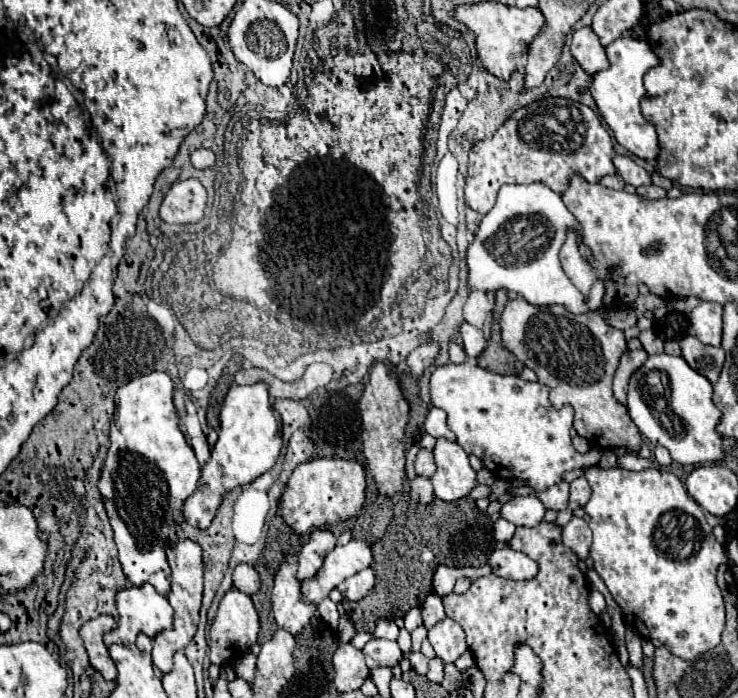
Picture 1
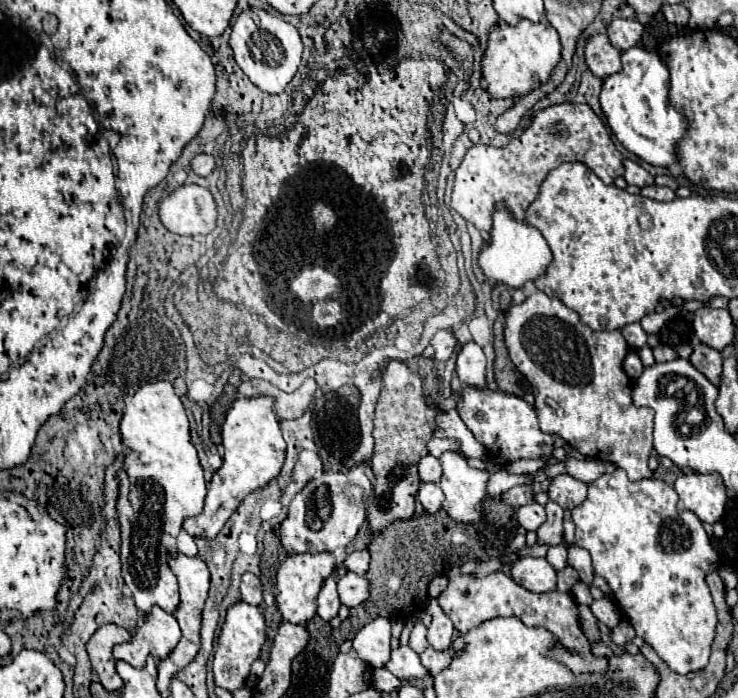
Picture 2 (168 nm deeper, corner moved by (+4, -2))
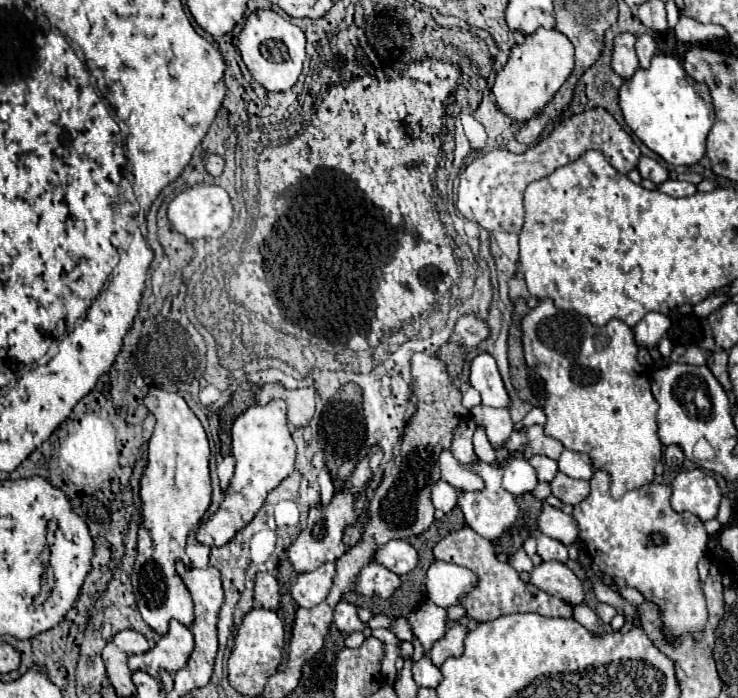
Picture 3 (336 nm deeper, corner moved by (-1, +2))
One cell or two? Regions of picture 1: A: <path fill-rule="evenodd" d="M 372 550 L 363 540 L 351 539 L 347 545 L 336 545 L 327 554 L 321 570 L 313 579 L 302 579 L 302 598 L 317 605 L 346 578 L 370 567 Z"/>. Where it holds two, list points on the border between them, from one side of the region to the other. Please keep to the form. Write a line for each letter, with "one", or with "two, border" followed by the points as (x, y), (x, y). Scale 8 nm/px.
A: one

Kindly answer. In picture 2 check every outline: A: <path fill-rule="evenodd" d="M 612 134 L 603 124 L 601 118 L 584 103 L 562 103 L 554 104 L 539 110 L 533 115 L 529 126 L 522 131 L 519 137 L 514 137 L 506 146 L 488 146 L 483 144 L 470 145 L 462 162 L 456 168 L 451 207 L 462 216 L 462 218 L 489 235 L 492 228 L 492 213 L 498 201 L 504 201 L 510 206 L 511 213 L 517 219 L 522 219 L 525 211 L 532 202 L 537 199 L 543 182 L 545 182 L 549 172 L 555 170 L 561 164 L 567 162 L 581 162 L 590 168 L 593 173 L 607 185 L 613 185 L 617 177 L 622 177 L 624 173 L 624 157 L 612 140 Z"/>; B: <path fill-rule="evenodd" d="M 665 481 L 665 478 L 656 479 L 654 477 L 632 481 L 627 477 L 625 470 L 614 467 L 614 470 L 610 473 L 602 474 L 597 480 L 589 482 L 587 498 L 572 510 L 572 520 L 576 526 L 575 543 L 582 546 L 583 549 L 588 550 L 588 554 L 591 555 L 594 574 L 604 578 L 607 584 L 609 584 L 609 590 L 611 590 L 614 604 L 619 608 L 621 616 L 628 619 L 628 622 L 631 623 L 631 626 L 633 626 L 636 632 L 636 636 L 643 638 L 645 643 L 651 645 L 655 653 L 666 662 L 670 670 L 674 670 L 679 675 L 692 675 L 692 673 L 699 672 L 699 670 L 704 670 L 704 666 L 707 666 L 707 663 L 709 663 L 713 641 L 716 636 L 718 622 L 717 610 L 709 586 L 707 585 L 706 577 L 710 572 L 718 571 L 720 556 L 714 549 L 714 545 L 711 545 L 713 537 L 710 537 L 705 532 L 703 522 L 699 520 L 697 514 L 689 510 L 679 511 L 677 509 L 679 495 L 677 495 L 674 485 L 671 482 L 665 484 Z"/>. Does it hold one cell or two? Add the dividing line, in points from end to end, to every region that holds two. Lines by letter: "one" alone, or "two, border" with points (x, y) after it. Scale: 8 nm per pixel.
A: one
B: one

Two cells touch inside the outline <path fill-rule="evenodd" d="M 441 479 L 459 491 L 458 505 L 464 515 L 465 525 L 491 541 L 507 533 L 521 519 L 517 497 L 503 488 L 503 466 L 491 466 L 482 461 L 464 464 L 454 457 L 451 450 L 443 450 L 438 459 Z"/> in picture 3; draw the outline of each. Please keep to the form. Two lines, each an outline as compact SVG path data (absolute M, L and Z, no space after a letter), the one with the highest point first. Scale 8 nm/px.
M443 450L438 459L441 479L461 492L478 492L484 490L482 477L473 469L474 464L464 464L454 457L451 450Z
M478 461L474 464L473 469L484 480L484 490L478 492L459 491L457 507L460 507L460 511L464 515L465 525L470 526L483 538L496 541L521 519L517 497L503 488L503 466L500 464L499 466L491 466L491 464Z

